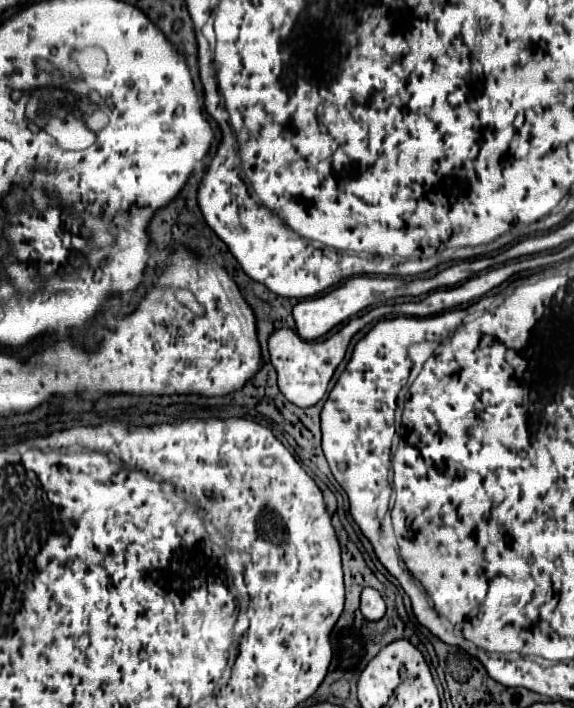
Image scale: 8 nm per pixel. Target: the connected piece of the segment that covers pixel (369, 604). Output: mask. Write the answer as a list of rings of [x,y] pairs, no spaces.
[[[366,587],[366,589],[362,591],[360,611],[362,611],[362,615],[364,615],[368,621],[376,621],[376,619],[380,619],[380,617],[384,615],[386,605],[384,605],[384,601],[382,601],[382,597],[380,597],[380,593],[378,593],[376,589]]]

